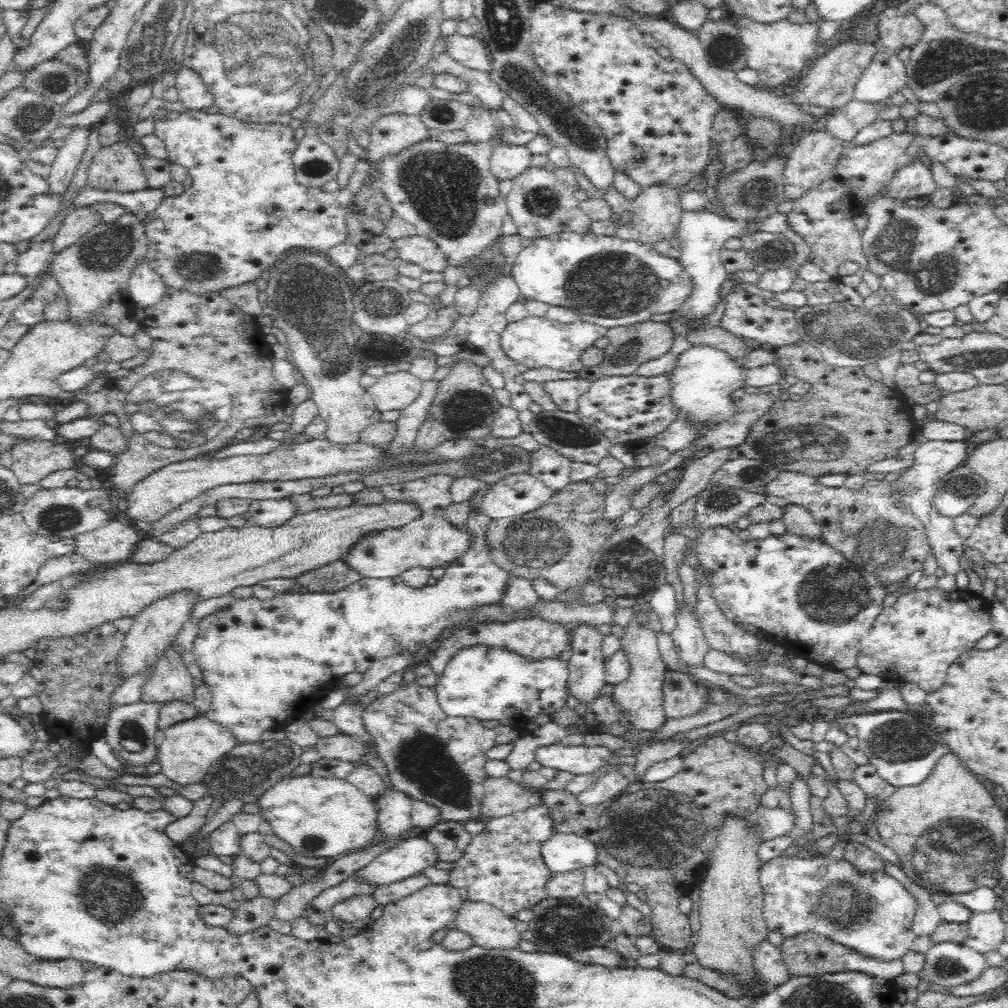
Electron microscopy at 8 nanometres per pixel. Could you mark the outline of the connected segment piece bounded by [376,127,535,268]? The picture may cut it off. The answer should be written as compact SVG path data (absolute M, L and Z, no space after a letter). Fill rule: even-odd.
M503 127L499 128L499 132L490 140L478 143L466 141L457 145L447 145L436 138L428 138L412 146L406 146L394 156L382 156L382 160L376 164L376 171L380 177L379 188L391 204L395 216L413 224L418 235L431 238L440 247L449 265L461 268L464 262L480 256L492 240L501 236L500 227L504 216L507 215L505 198L498 191L499 180L489 169L489 160L494 148L502 144L526 145L534 137L534 133L522 131L517 127Z

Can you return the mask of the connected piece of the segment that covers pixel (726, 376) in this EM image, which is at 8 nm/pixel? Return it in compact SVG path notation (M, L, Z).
M692 344L688 350L674 359L676 359L676 362L674 362L672 370L666 373L668 381L670 381L670 396L668 397L674 403L674 409L676 409L674 413L678 416L682 415L684 419L688 419L696 427L697 438L692 442L694 444L696 440L702 438L701 430L704 427L715 427L735 417L737 400L733 397L733 392L747 386L745 381L747 379L745 375L747 369L742 366L738 359L728 356L727 352L714 349L707 344L700 344L700 346L693 346Z

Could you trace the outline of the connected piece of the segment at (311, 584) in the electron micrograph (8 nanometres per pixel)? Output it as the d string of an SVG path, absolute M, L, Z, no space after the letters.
M338 559L317 569L297 576L294 584L304 586L306 590L316 593L328 593L343 590L358 582L363 576L350 568L345 561Z

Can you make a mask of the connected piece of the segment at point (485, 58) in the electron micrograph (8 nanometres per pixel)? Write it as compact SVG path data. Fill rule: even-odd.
M456 32L443 36L446 43L446 54L465 67L486 71L490 70L490 57L477 35L459 36Z

